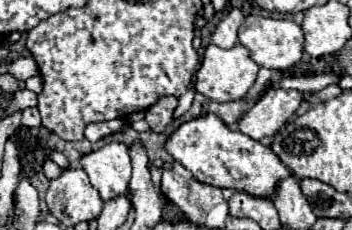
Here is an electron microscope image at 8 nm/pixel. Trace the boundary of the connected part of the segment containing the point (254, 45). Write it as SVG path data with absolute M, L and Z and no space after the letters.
M246 16L244 26L238 32L240 44L246 46L252 54L252 60L258 66L270 68L270 70L288 70L296 66L302 60L304 54L304 34L302 28L292 20L274 20L274 18L260 18L260 16Z

